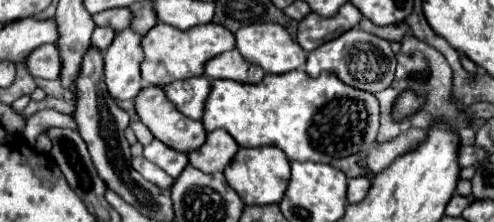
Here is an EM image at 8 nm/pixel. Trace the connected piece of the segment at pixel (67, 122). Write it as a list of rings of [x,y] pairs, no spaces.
[[[40,110],[26,118],[26,128],[24,128],[24,138],[35,150],[36,136],[42,134],[46,128],[76,128],[76,122],[72,116],[56,112],[56,110]]]

